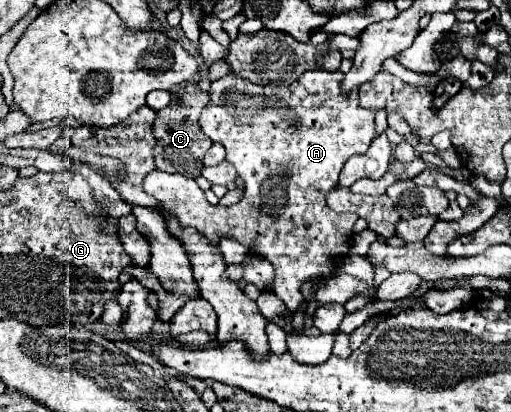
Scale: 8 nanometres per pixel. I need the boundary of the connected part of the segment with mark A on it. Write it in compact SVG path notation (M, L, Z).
M310 71L310 73L304 73L296 83L292 83L290 87L282 87L282 89L292 89L290 93L274 93L274 95L260 95L260 93L254 93L254 91L244 91L244 81L240 77L222 77L218 81L212 83L210 87L210 103L202 109L200 113L200 127L202 131L210 137L214 143L222 143L224 149L226 149L226 159L228 163L238 171L238 175L244 179L244 197L240 203L236 205L230 205L230 207L222 207L222 205L206 205L204 203L204 195L200 191L200 187L196 185L194 179L184 179L182 175L170 175L170 173L164 173L164 171L150 171L146 177L144 177L144 191L152 197L156 197L160 201L160 205L172 215L178 219L178 223L182 227L194 227L198 229L198 233L202 233L206 239L208 239L208 245L212 249L218 249L220 247L220 239L234 239L238 243L242 243L246 249L250 249L254 255L260 255L264 259L268 259L274 267L274 279L270 283L270 291L282 299L286 305L290 305L290 309L298 309L298 301L302 301L302 284L307 281L317 283L322 281L324 277L322 275L330 275L334 273L336 265L342 261L342 253L346 253L346 249L350 251L350 239L352 239L352 227L358 219L358 215L348 215L348 213L336 213L332 211L328 205L326 205L326 193L330 189L334 189L338 185L338 175L340 175L340 169L342 165L356 153L366 153L366 149L370 147L372 139L374 139L374 115L368 113L366 109L362 109L358 105L358 89L354 89L354 93L350 93L350 97L342 97L342 93L338 93L338 81L342 81L342 73L336 71L336 73L326 73L326 71Z

